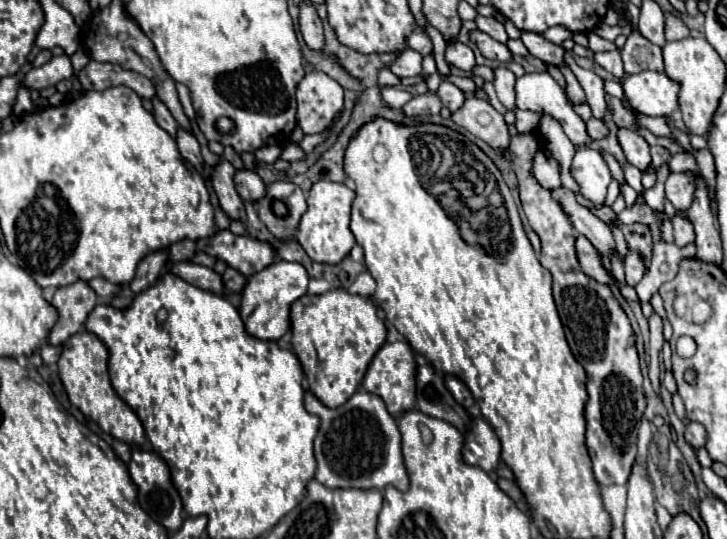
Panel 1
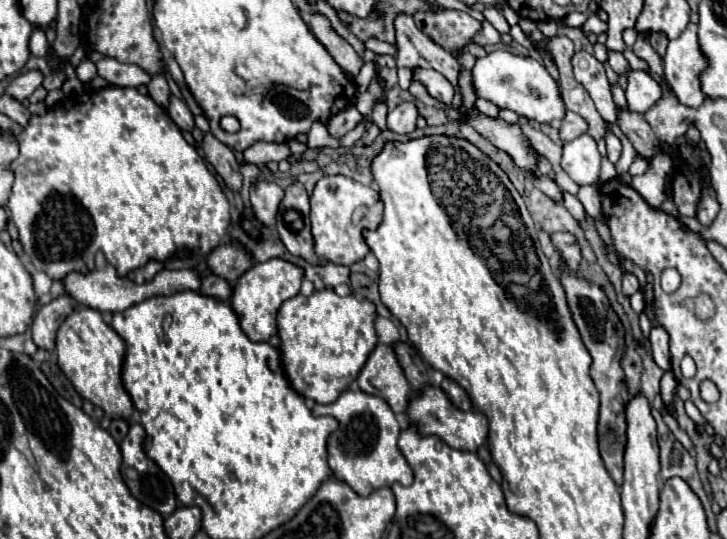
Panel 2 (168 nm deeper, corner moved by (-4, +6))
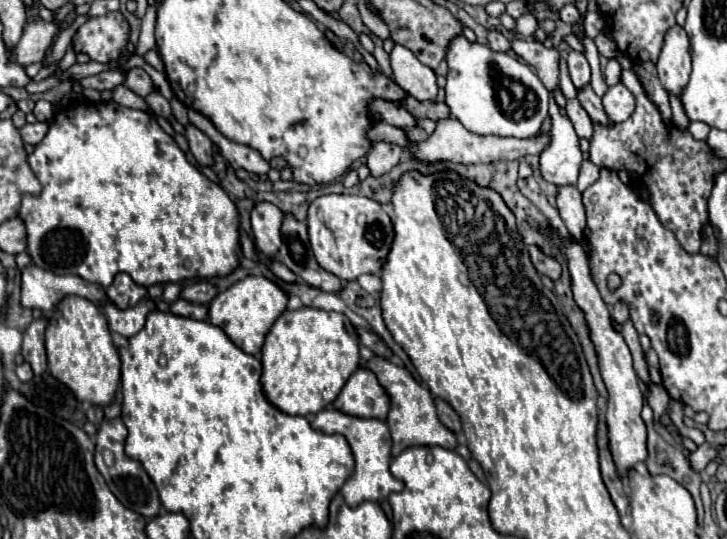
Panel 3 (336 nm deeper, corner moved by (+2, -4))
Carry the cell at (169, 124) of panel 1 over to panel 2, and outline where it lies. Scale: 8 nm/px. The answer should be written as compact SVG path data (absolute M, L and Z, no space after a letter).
M155 75L155 77L151 79L151 83L147 85L147 89L149 89L151 99L153 99L161 109L167 109L169 99L171 99L171 91L169 91L167 79L165 79L163 75Z

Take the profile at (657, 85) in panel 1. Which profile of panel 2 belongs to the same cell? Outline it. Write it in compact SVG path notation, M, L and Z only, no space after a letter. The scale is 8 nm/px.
M631 71L625 95L631 111L645 113L647 109L651 109L651 105L655 105L661 99L663 87L647 71Z

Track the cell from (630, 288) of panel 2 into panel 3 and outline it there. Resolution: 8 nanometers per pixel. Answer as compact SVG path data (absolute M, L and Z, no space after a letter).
M615 303L613 305L613 309L611 309L611 317L613 317L613 321L617 323L617 325L623 325L627 319L629 319L629 309L627 309L627 305L625 303Z

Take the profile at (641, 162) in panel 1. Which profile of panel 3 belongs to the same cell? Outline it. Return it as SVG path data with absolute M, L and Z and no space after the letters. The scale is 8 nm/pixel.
M569 51L569 57L567 57L567 63L569 63L569 73L571 73L571 79L573 79L573 85L579 89L583 85L589 83L589 77L591 77L591 71L589 71L589 63L585 59L585 55L581 51Z

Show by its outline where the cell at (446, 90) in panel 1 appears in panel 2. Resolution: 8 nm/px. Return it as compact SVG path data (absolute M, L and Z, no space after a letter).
M415 69L413 77L425 83L425 87L427 87L427 91L429 91L431 97L435 97L437 101L441 101L445 105L451 103L455 91L453 91L451 83L441 73L437 73L433 69Z

